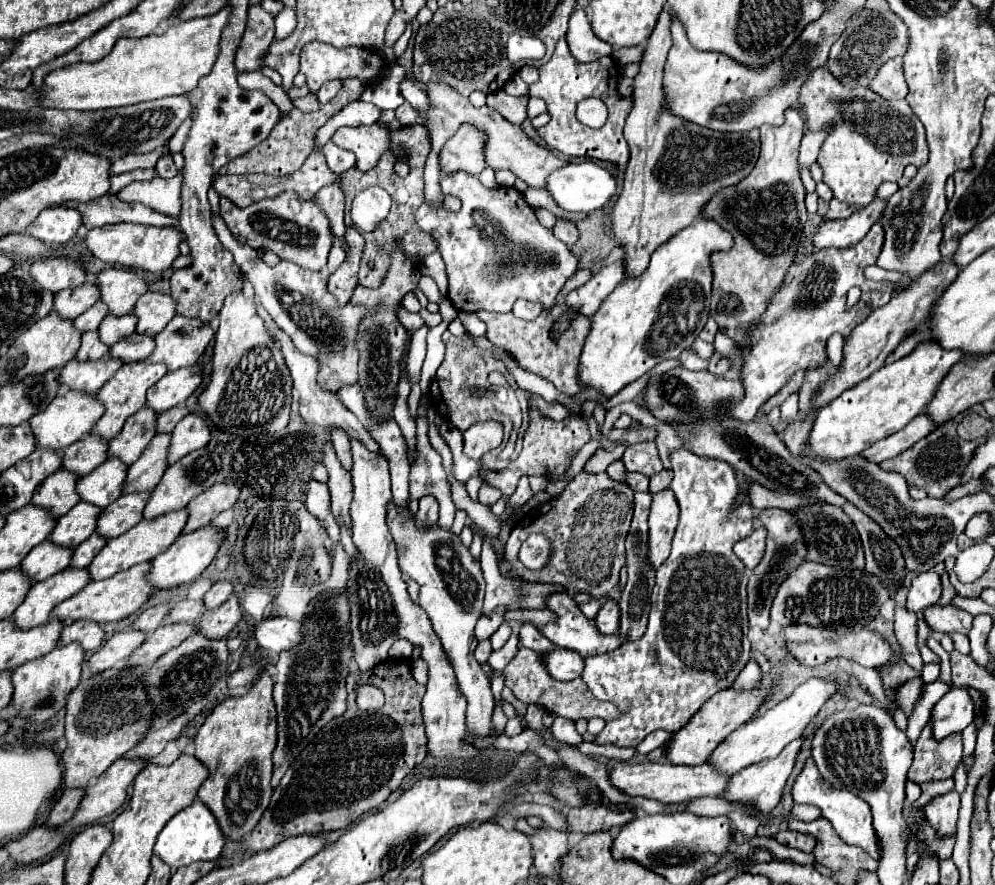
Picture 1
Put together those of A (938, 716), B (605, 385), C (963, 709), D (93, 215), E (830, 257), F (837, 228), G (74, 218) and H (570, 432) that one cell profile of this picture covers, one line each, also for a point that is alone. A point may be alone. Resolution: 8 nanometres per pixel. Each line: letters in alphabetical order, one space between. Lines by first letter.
A C
B
D
E
F
G
H

